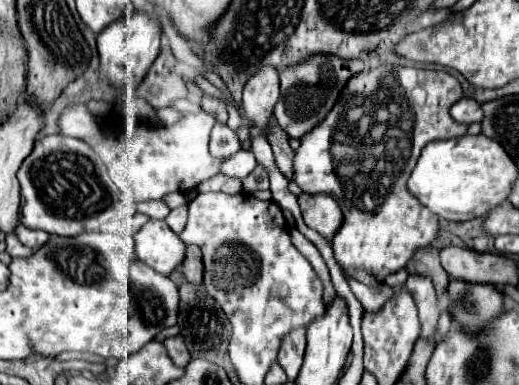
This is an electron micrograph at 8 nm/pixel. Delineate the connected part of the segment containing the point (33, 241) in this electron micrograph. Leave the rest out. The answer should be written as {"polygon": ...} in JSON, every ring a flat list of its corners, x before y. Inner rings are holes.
{"polygon":[[18,225,16,231,18,231,18,239,30,249,40,249,50,237,46,231,34,231,34,229,28,229,24,225]]}

